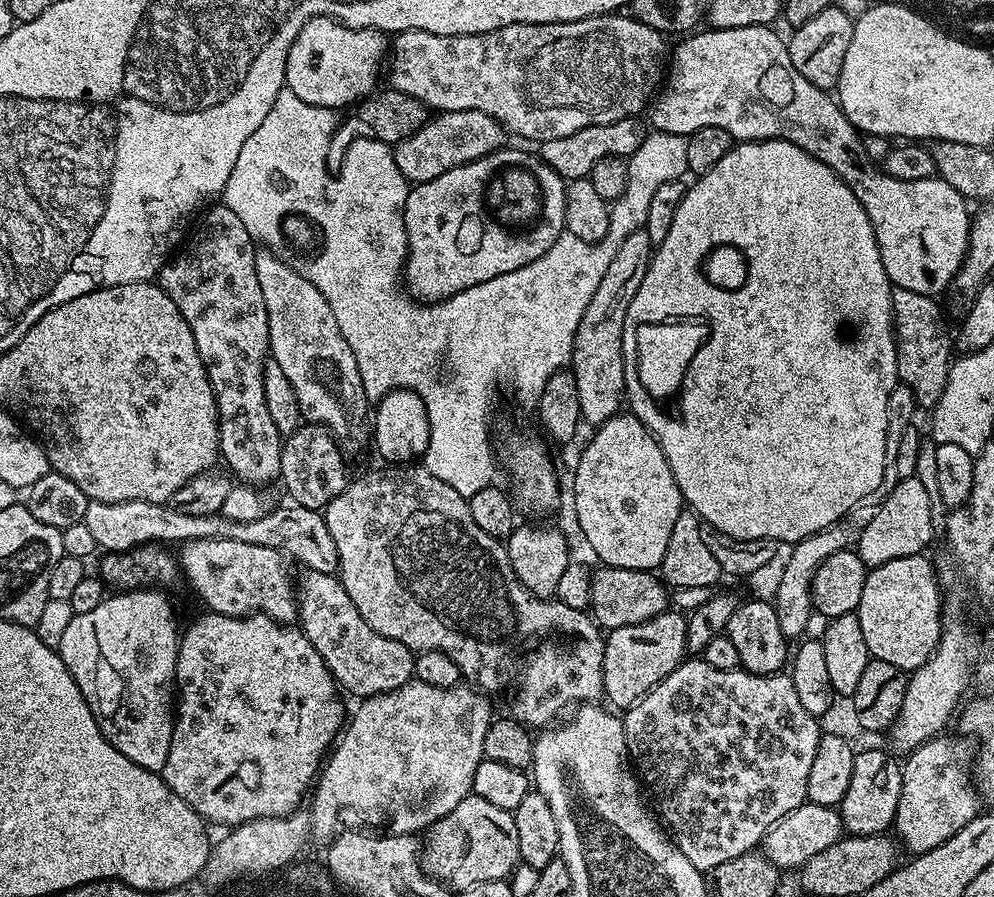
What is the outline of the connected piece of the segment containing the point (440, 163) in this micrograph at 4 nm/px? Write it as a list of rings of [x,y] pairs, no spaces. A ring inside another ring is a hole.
[[[458,110],[433,115],[417,132],[410,134],[410,138],[395,145],[394,151],[398,170],[402,170],[412,184],[421,184],[438,178],[438,174],[446,174],[446,170],[454,170],[496,152],[505,143],[504,139],[504,127],[490,114],[482,114],[480,110]]]

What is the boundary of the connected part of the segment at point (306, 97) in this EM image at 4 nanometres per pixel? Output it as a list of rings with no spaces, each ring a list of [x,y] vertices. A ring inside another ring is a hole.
[[[315,16],[298,30],[298,38],[290,46],[284,83],[302,102],[310,102],[310,106],[347,109],[377,91],[376,75],[379,72],[381,75],[389,48],[383,32],[348,28],[332,16]]]

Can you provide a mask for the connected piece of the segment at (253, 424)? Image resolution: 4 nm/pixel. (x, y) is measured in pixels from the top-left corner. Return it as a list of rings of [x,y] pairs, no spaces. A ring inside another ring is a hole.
[[[223,206],[211,208],[207,209],[208,213],[203,213],[204,221],[193,234],[192,241],[184,249],[181,247],[161,268],[158,283],[170,302],[178,306],[182,318],[186,318],[186,326],[190,326],[190,334],[194,334],[194,346],[198,346],[198,354],[206,366],[206,374],[210,378],[210,386],[216,399],[216,421],[220,435],[219,459],[228,463],[227,471],[241,485],[275,485],[280,479],[282,466],[282,435],[270,418],[263,390],[263,372],[270,356],[270,326],[266,301],[262,299],[262,282],[258,282],[256,273],[258,248],[234,210]]]

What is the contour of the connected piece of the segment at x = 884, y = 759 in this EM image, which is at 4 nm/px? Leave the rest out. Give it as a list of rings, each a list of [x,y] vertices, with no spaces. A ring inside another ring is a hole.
[[[868,748],[865,752],[862,750],[856,752],[856,757],[854,758],[854,774],[850,774],[850,786],[846,786],[846,794],[842,798],[842,802],[838,805],[838,811],[840,813],[840,822],[845,833],[854,836],[879,836],[881,834],[887,833],[889,829],[893,827],[894,821],[896,819],[896,811],[898,810],[898,798],[902,794],[902,764],[898,759],[895,760],[888,752],[883,752],[880,748]]]

